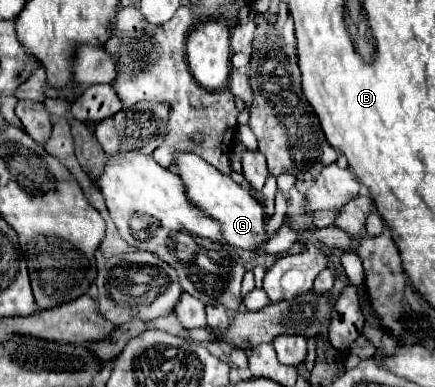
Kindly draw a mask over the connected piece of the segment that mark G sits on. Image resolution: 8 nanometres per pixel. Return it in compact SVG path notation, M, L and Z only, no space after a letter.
M175 152L175 160L169 166L169 170L179 174L179 178L183 180L185 196L189 198L189 202L197 210L201 210L203 214L221 224L221 236L229 246L255 252L267 240L261 204L241 184L233 182L227 174L221 174L215 166L211 166L193 152Z

